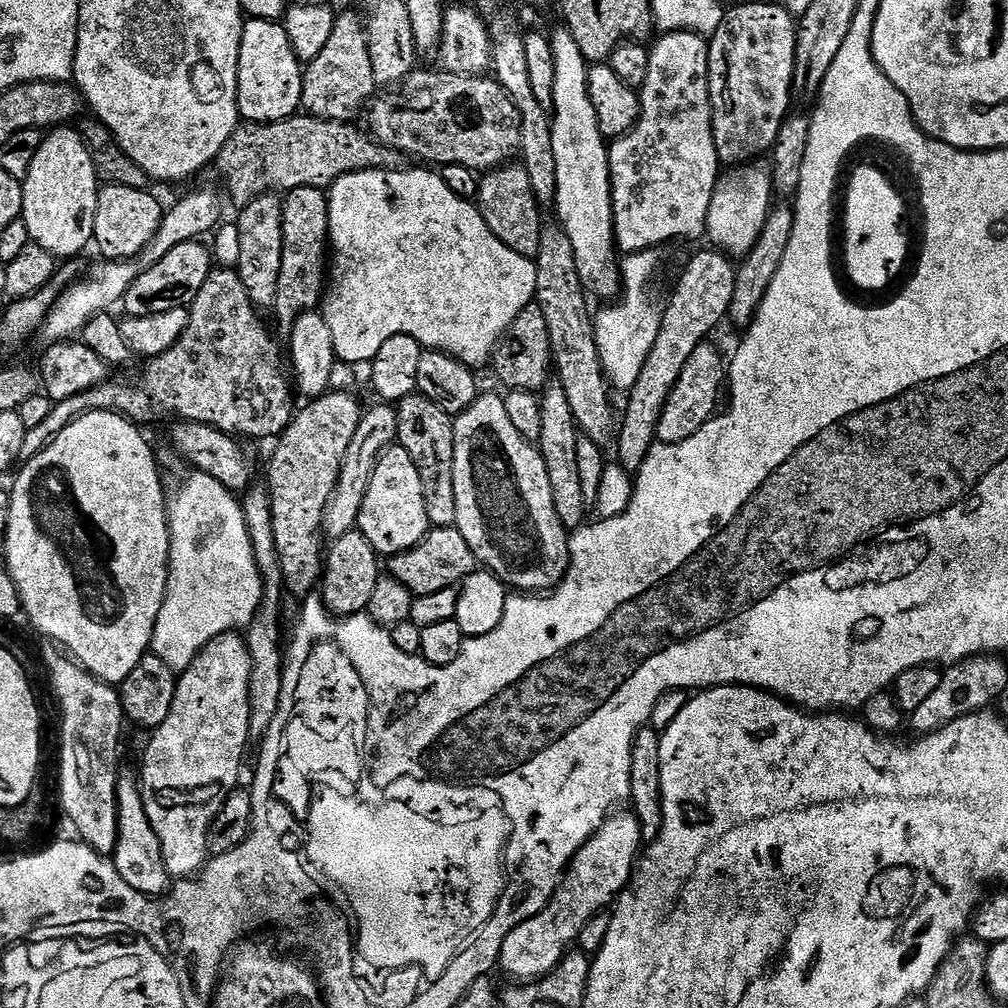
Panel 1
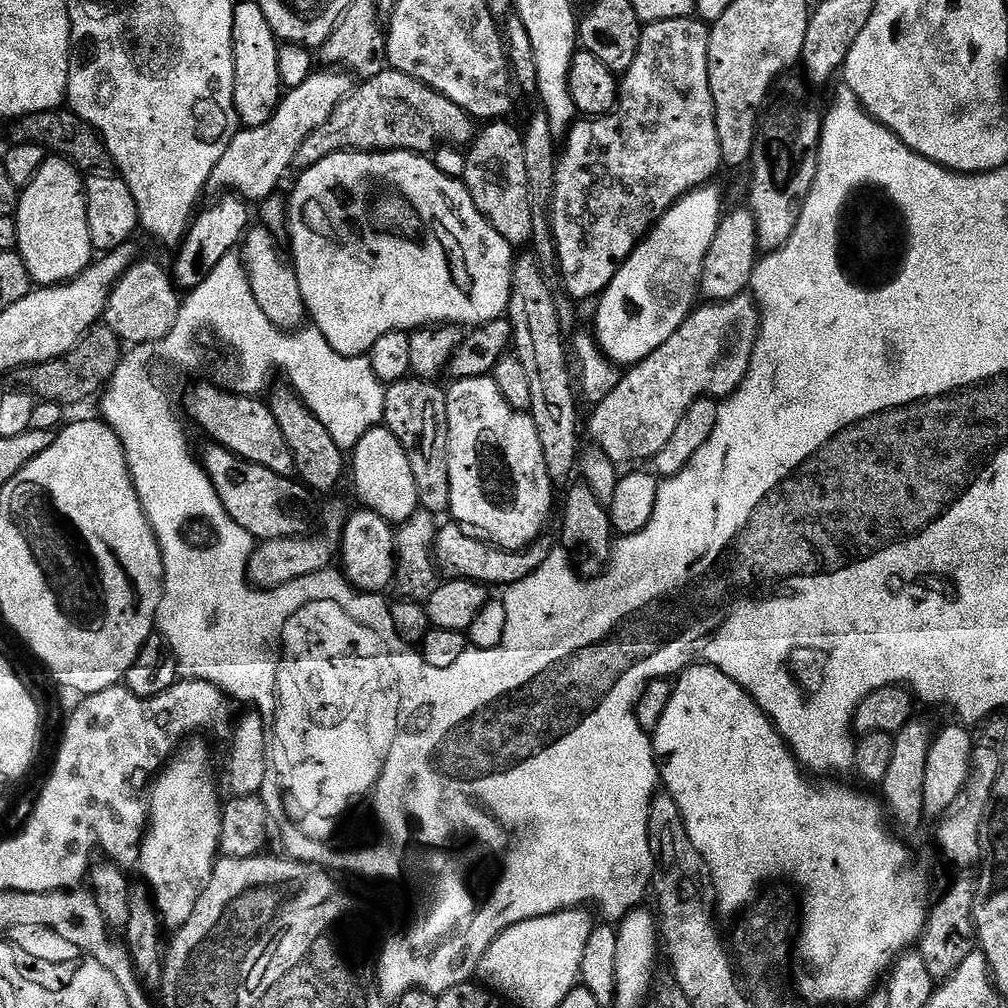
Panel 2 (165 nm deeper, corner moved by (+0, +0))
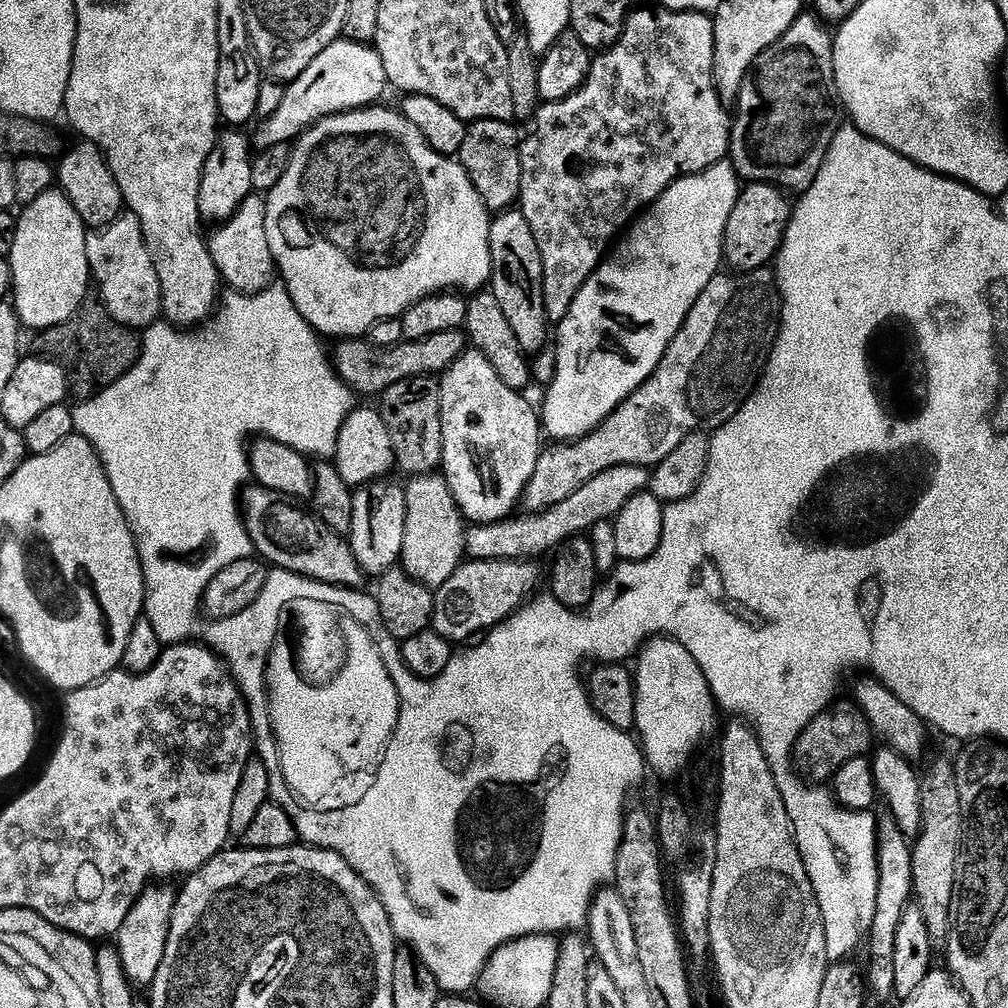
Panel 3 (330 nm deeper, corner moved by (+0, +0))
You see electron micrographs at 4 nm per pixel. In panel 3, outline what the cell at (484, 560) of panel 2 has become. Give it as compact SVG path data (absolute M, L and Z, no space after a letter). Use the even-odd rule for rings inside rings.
M614 466L610 470L590 478L590 482L586 482L586 486L582 486L582 490L570 494L570 498L566 498L566 502L558 502L558 506L548 508L544 512L523 514L524 516L518 520L516 520L517 518L509 518L499 520L496 524L472 524L467 529L464 537L467 559L535 561L537 558L540 558L536 556L544 556L547 552L550 552L550 554L555 553L565 541L572 537L591 533L592 528L598 526L598 522L603 520L615 521L616 516L622 510L622 506L626 506L626 502L630 502L630 498L649 491L649 488L649 469L642 466Z

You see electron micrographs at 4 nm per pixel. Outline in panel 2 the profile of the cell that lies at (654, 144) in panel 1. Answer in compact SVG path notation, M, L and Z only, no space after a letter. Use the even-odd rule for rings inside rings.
M685 18L683 20L663 20L662 22L654 22L653 24L643 25L640 34L640 45L638 46L638 54L634 58L634 66L630 66L630 70L623 73L620 80L620 99L616 102L616 107L608 113L607 116L597 116L595 118L580 118L573 123L572 127L566 133L566 139L563 141L562 151L559 153L556 162L556 173L554 174L554 194L552 195L552 203L550 205L550 219L552 221L552 241L556 243L556 258L554 261L555 267L560 267L560 280L564 283L564 288L569 297L573 301L581 302L580 300L591 301L593 298L599 297L600 293L606 290L606 286L610 286L610 282L614 278L614 274L618 274L618 270L624 265L624 260L638 245L641 240L648 235L652 230L653 224L658 221L670 211L674 205L680 201L681 198L688 195L689 192L696 191L697 188L703 188L709 183L708 180L716 171L721 171L722 161L720 158L720 147L718 146L718 130L716 129L716 115L714 114L714 102L712 101L712 91L710 90L710 74L708 73L708 33L710 31L709 25L699 18Z

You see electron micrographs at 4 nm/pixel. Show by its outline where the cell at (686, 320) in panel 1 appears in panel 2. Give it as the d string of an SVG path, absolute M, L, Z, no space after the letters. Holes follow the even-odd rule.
M744 206L734 209L733 212L725 211L714 234L714 242L710 242L710 250L706 250L706 258L702 266L699 291L703 299L708 302L719 302L745 295L749 291L752 272L757 263L758 234L754 214Z

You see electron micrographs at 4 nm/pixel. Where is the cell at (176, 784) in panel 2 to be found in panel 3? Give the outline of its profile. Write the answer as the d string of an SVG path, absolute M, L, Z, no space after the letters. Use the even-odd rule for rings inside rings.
M149 886L136 900L130 914L126 914L126 922L122 922L114 937L116 949L122 958L122 970L126 970L126 978L137 989L151 989L158 974L158 966L162 966L162 957L166 954L166 942L170 938L178 895L175 887L168 887L172 886Z

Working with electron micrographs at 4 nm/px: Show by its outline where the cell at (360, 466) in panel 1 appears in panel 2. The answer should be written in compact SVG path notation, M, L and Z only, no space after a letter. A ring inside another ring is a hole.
M336 512L324 524L324 532L281 540L265 540L253 551L248 563L248 583L262 592L275 592L284 584L294 583L310 574L318 574L333 567L332 559L337 559L342 548L342 537L346 523L345 513Z

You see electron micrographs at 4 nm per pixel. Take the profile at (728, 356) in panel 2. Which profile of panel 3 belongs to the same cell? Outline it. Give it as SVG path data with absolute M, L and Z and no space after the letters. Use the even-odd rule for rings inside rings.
M765 266L747 274L716 275L702 290L698 302L685 318L684 325L670 342L658 370L642 385L618 410L601 424L591 436L579 442L560 442L556 448L545 447L534 468L534 478L524 491L523 507L529 513L544 512L566 502L570 494L582 490L590 478L610 470L614 466L642 466L652 470L662 463L688 436L711 434L720 428L748 401L752 389L760 383L764 368L768 364L768 353L772 351L780 333L780 287L776 285L776 274L771 267Z

